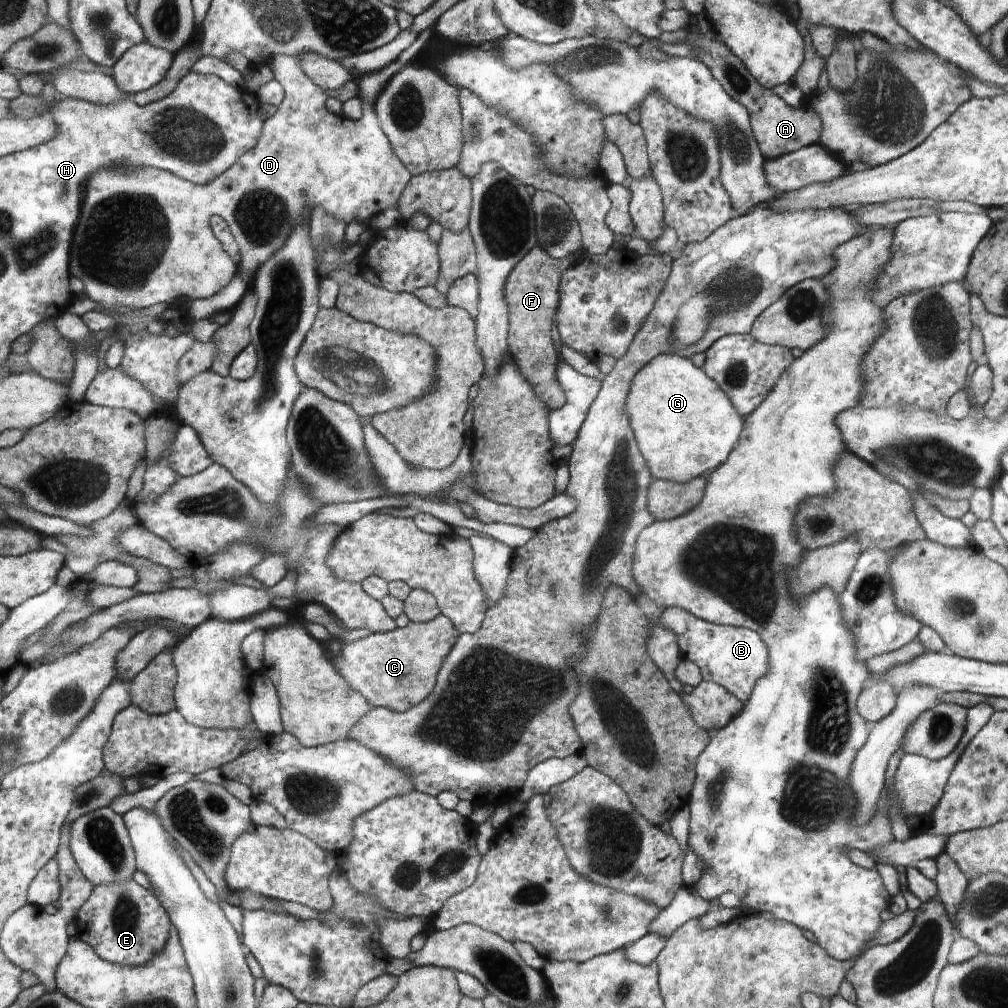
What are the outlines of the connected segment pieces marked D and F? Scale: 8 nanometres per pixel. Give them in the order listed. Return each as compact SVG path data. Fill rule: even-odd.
M275 55L269 62L269 67L273 71L274 79L276 79L285 90L284 100L277 106L276 112L263 121L263 134L259 138L258 146L251 148L242 156L232 167L224 171L218 178L211 180L205 185L194 184L192 181L184 180L184 177L178 176L176 173L164 170L150 165L127 165L120 163L119 165L110 165L109 167L99 170L92 178L88 187L85 189L83 203L83 215L80 217L71 252L71 274L80 278L85 284L86 294L92 300L103 304L106 308L114 306L114 304L131 306L134 308L148 308L148 306L156 306L156 304L176 304L183 300L193 301L196 299L207 299L220 292L232 277L238 273L247 283L258 272L260 266L264 264L280 247L283 247L287 236L291 234L291 230L301 220L306 217L309 220L309 212L312 207L324 207L326 212L336 215L336 218L342 219L345 226L353 220L366 223L368 228L372 227L375 216L393 204L398 202L410 182L411 171L396 156L394 149L391 147L391 141L387 139L387 135L383 132L380 125L379 117L375 110L374 102L368 99L361 99L361 107L363 116L359 120L352 120L344 114L333 113L326 107L326 99L329 97L323 88L316 86L313 80L310 80L296 58L286 55ZM218 215L227 220L227 224L234 232L235 240L241 249L241 259L238 266L232 260L232 256L223 248L223 244L217 239L217 236L211 228L211 216Z
M537 244L516 264L506 282L507 309L510 313L508 343L513 362L550 410L561 407L565 401L564 391L556 380L560 359L550 335L559 305L559 280L564 271L580 256L581 254L576 254L564 260L553 259Z

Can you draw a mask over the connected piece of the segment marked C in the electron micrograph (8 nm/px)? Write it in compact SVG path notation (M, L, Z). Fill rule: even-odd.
M442 614L429 621L412 622L385 633L372 633L366 638L343 645L341 658L331 657L331 663L348 682L360 691L371 707L384 707L404 712L416 707L436 687L438 674L448 654L452 652L460 632Z

